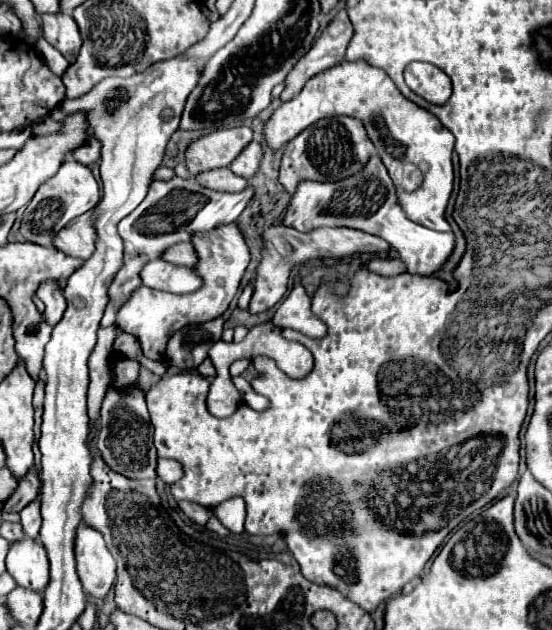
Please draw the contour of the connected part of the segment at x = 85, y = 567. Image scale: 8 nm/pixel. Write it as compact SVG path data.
M80 522L76 528L74 554L76 572L84 592L94 598L104 598L114 584L116 562L108 552L102 534Z

